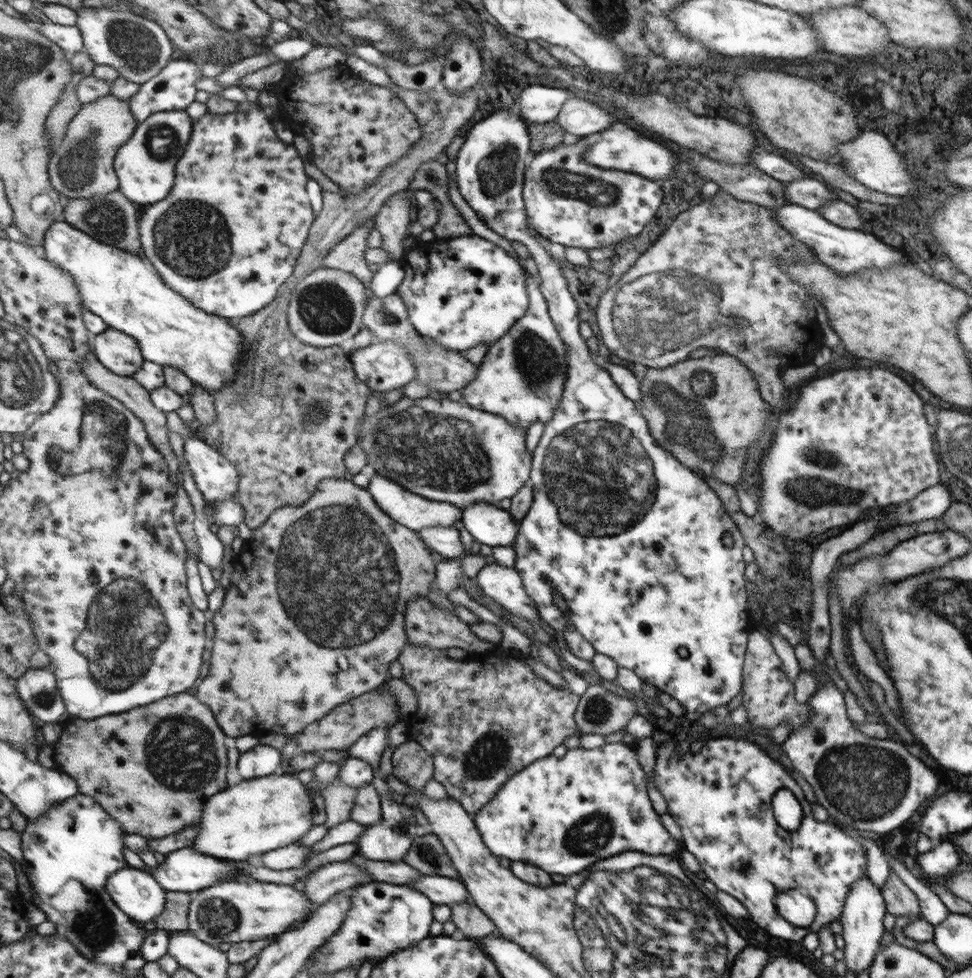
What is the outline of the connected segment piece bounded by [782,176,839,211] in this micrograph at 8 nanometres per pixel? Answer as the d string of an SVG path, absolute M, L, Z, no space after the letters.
M804 176L792 182L782 182L787 197L792 204L816 211L831 200L839 200L838 195L818 181L816 178Z

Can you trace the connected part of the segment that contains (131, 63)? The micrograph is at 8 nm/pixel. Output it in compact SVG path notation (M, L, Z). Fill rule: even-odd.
M124 7L80 8L78 27L86 41L87 53L100 65L114 67L120 76L143 85L174 62L174 41L158 22Z

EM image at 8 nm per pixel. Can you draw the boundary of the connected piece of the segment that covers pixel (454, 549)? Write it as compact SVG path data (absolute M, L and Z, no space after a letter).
M430 527L420 529L417 533L427 547L444 558L456 558L465 553L465 545L455 527Z

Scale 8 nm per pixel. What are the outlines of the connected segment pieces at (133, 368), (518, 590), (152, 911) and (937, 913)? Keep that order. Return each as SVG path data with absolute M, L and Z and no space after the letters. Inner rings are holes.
M110 327L106 332L94 336L94 351L98 358L120 376L134 377L147 361L143 346L137 338L131 334Z
M492 563L486 565L474 578L477 586L508 613L536 624L540 613L535 602L528 596L521 574L514 567Z
M144 868L119 870L109 878L107 889L118 906L137 922L157 920L168 904L168 891Z
M886 854L890 868L894 871L914 894L918 897L921 914L919 918L934 925L940 924L949 913L947 906L940 900L940 897L929 889L921 879L912 874L912 872L898 859Z

